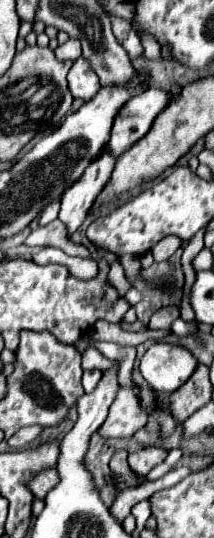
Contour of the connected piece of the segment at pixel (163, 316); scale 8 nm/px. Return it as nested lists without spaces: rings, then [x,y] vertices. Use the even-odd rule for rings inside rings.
[[[174,305],[162,307],[162,309],[158,309],[158,311],[150,317],[148,329],[170,329],[170,323],[172,323],[178,315],[180,315],[180,311],[178,311]]]

